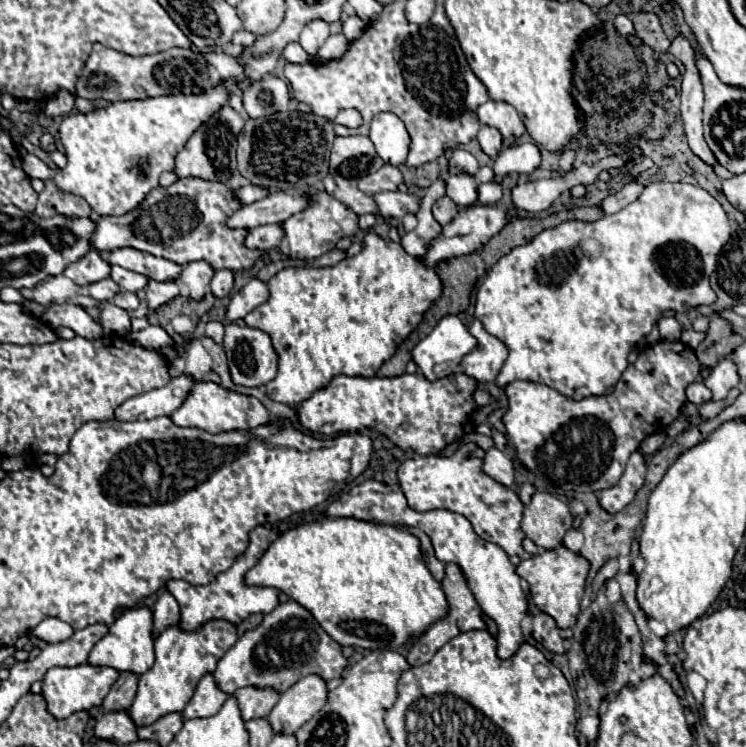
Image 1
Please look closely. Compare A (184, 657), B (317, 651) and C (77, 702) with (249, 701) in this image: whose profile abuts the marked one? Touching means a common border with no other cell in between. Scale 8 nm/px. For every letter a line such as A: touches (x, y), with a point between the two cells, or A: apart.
A: apart
B: touches (256, 686)
C: apart

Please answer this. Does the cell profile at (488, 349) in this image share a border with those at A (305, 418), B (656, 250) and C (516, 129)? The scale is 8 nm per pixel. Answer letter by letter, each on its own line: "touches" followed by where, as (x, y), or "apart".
A: touches (470, 377)
B: touches (499, 340)
C: apart

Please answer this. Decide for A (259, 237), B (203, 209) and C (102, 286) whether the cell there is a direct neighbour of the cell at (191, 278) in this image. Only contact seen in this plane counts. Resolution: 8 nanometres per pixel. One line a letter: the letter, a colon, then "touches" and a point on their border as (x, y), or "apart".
A: apart
B: touches (203, 260)
C: apart

